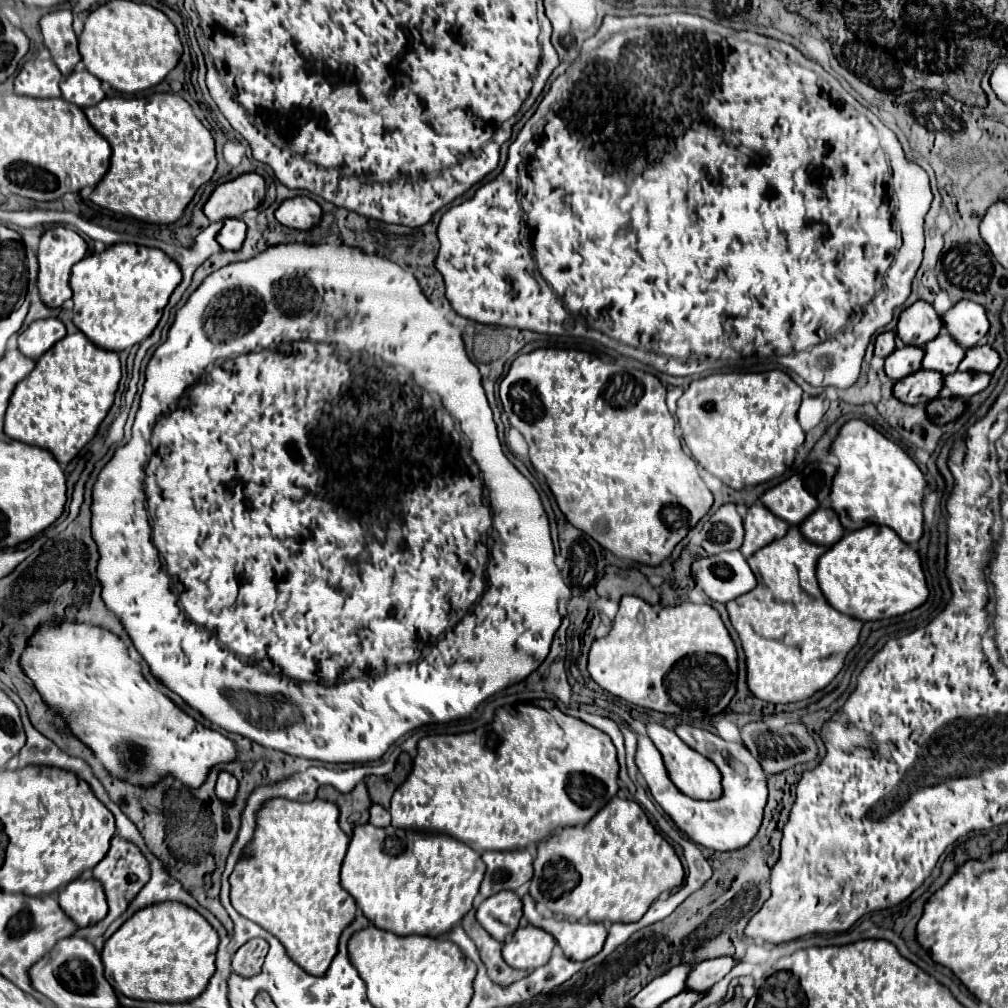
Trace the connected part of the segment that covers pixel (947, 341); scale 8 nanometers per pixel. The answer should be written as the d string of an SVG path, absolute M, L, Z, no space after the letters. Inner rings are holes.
M943 328L937 338L933 338L925 346L925 358L923 358L923 368L925 370L937 370L943 376L953 374L959 366L959 362L965 356L965 348L961 348Z

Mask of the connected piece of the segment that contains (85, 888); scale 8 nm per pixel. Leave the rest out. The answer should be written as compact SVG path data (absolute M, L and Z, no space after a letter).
M73 880L59 894L59 906L79 926L91 926L107 916L103 886L95 880Z

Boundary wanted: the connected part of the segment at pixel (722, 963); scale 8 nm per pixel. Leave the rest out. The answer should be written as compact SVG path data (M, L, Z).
M721 956L721 958L711 958L711 960L703 960L691 974L687 980L687 988L689 990L709 990L715 982L719 982L727 972L731 972L731 968L737 964L735 958L731 956Z

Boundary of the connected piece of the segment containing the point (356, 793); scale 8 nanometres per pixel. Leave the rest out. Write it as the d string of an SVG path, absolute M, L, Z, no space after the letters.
M363 782L359 786L355 786L355 790L349 792L349 794L341 794L331 786L323 786L317 792L317 798L337 804L337 808L339 808L339 826L343 828L343 832L347 836L353 834L353 828L369 822L371 800L369 800L369 794L367 794L367 788L365 788Z

